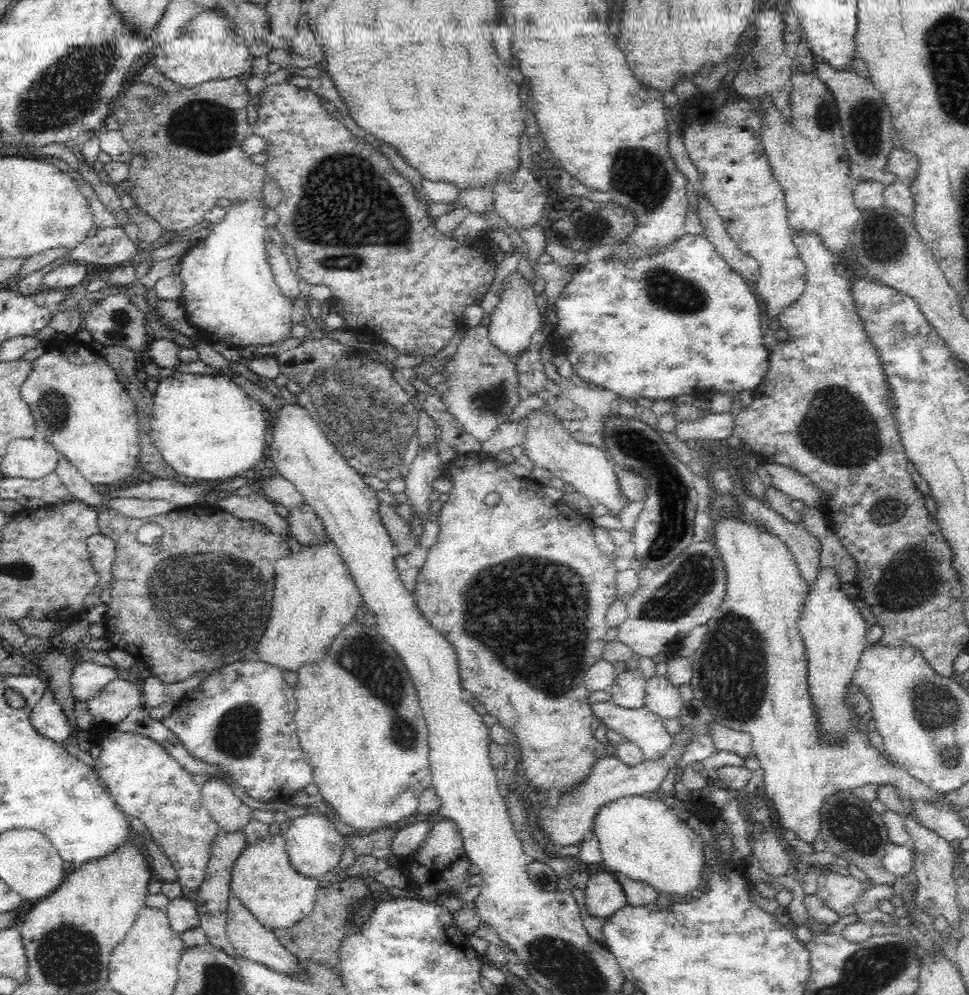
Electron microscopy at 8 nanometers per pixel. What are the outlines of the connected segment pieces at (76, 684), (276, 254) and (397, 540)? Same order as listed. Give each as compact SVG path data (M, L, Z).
M92 661L74 665L69 682L75 700L91 699L110 681L119 678L119 672L116 669Z
M267 239L265 242L265 255L276 284L280 287L283 295L294 304L296 299L300 298L300 289L298 289L300 281L291 268L286 253L281 247L277 247Z
M379 502L379 515L382 524L392 539L397 555L405 556L416 546L416 539L410 531L410 525L394 511L392 505Z

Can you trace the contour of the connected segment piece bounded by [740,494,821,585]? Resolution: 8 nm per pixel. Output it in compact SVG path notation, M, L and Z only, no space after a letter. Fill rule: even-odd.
M740 495L742 513L748 521L756 521L772 535L787 544L788 551L797 562L800 574L806 585L816 580L817 568L820 568L820 543L810 535L803 525L794 523L780 516L772 507L758 501L756 496Z

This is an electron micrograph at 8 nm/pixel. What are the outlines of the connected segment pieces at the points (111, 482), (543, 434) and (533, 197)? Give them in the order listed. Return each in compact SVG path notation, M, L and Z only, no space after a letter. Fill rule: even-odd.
M75 335L62 342L53 341L42 356L33 360L32 372L22 383L20 394L35 418L36 433L48 441L60 456L66 457L90 484L105 485L110 489L125 487L140 478L141 439L135 406L114 370L92 350L89 343L80 341Z
M535 410L534 414L528 416L526 428L528 434L520 444L525 455L532 460L536 467L547 468L561 478L564 482L572 484L580 494L590 499L592 503L603 504L607 513L615 517L622 516L622 510L630 506L628 500L624 500L621 494L617 474L614 473L615 461L609 457L605 449L600 449L592 444L584 444L574 440L564 428L560 421L546 416L546 412Z
M520 166L507 183L500 181L493 187L496 212L508 226L519 234L538 226L546 198L533 174Z

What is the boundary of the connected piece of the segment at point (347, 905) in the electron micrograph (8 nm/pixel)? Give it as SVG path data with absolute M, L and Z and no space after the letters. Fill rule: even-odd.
M346 878L344 882L333 882L330 890L319 890L312 912L304 920L290 928L276 929L273 933L282 947L300 961L315 960L321 966L329 967L329 970L338 971L339 946L344 936L358 932L378 904L376 898L370 900L370 894L374 892L362 884L362 878Z

